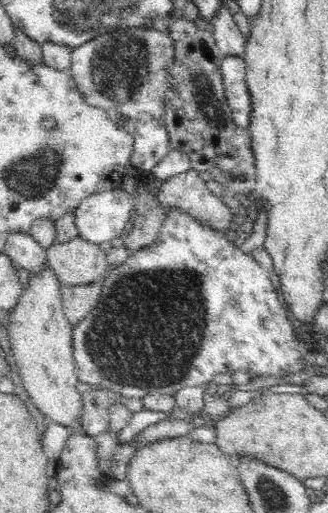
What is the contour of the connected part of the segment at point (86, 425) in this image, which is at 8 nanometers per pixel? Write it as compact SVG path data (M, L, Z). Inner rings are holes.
M92 387L82 394L83 415L78 421L81 429L89 436L109 431L109 407L117 402L125 403L126 399L107 388Z

